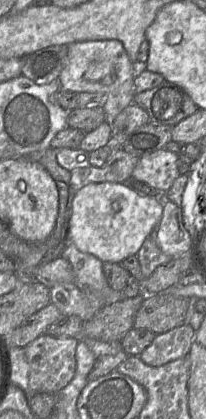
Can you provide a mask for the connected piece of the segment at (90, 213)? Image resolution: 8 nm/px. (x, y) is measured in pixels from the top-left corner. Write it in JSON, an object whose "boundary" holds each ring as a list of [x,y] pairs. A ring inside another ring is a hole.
{"boundary":[[[128,183],[88,184],[73,197],[67,244],[73,244],[82,253],[91,254],[103,263],[121,263],[137,254],[159,223],[163,208],[157,199],[138,194]]]}

